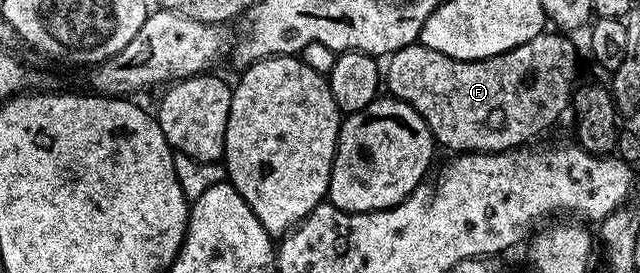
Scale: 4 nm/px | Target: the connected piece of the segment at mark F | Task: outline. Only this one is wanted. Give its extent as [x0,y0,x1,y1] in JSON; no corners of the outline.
[385,33,577,153]

